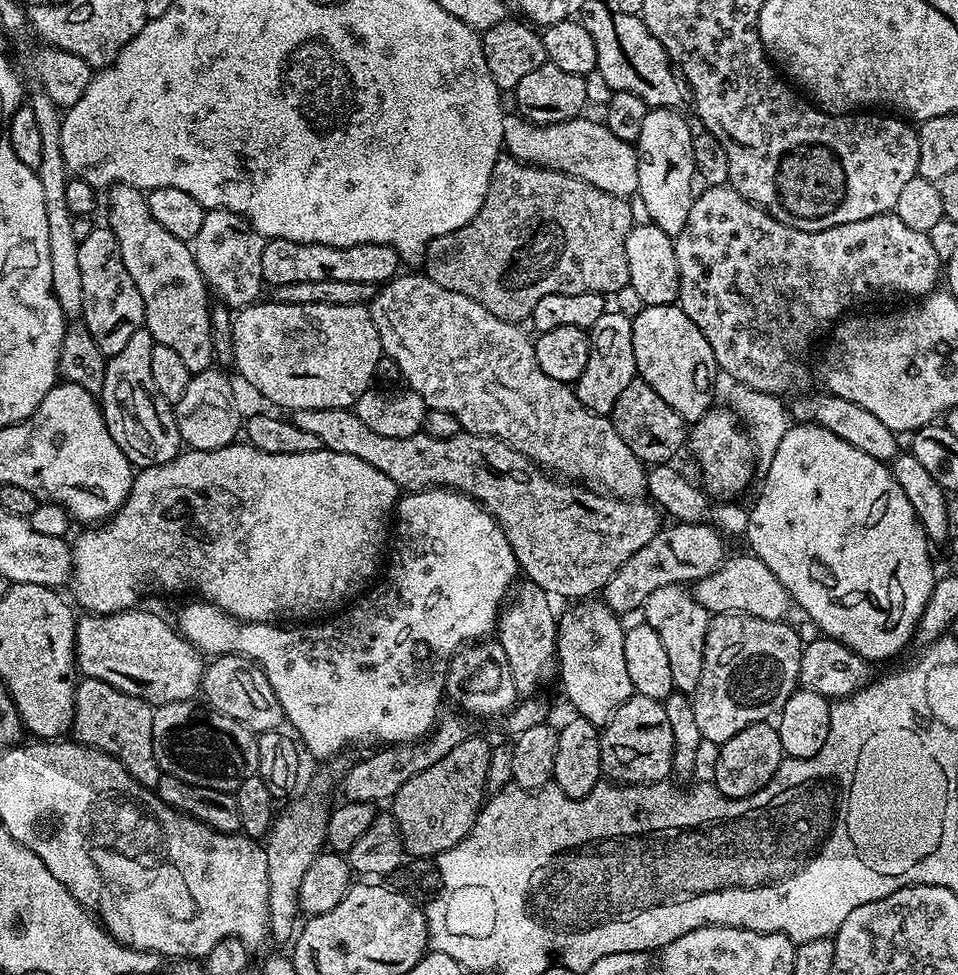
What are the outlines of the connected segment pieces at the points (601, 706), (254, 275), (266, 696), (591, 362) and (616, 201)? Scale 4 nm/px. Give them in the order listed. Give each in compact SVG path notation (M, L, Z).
M576 602L568 613L558 620L556 634L556 659L558 661L558 684L564 687L564 696L572 703L572 712L586 718L591 724L603 726L608 719L632 695L630 673L626 670L626 646L624 645L625 625L620 625L621 617L603 602Z
M209 208L205 211L202 230L194 241L194 255L198 270L202 270L211 295L221 305L233 310L248 307L261 299L260 291L266 288L262 278L262 250L266 237L252 228L252 223L236 212L225 208Z
M218 656L205 667L204 677L200 683L202 696L205 696L207 707L213 712L226 714L242 722L251 732L275 732L285 723L284 711L274 694L274 686L266 674L253 660L244 656Z
M606 310L598 322L590 330L590 358L586 362L586 370L574 381L574 391L578 402L586 406L594 414L611 417L614 402L622 395L622 390L637 379L634 362L634 334L632 333L632 317L619 310Z
M502 154L494 162L490 186L478 214L466 226L428 244L423 275L446 290L466 294L466 298L486 306L490 314L513 322L527 321L546 294L615 294L629 285L626 238L634 219L628 204L631 203L625 197L606 194L606 190L598 190L598 186L590 186L590 182L574 178L569 172L538 168Z

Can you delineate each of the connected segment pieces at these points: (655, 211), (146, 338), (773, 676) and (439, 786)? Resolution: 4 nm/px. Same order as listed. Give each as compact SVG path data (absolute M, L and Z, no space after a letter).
M649 108L642 122L642 134L638 134L634 141L640 187L638 200L648 211L647 219L673 238L686 226L686 218L690 218L694 199L691 178L696 173L690 126L688 120L678 113L676 108Z
M141 326L126 342L126 347L118 354L107 357L104 365L104 381L98 393L100 411L110 430L110 438L118 442L122 454L137 469L165 464L180 455L182 441L178 434L178 422L173 405L158 394L150 371L156 339L150 330Z
M726 612L716 614L709 619L708 633L706 634L706 650L704 651L704 661L702 662L702 682L691 697L694 706L694 719L698 721L698 730L701 737L705 741L708 740L713 746L719 746L727 742L730 738L734 738L734 734L738 730L746 730L746 726L756 724L759 720L768 720L775 717L783 708L784 703L792 697L800 683L800 653L802 651L802 639L794 629L784 620L767 620L766 618L758 618L757 616L747 616L741 612Z
M476 734L469 735L467 740L458 742L458 746L454 746L454 750L446 754L446 758L441 758L434 762L434 766L422 770L422 774L414 774L414 778L410 778L410 782L406 782L402 790L398 790L398 794L390 801L390 815L398 822L404 851L409 857L435 858L468 837L468 831L476 825L476 819L486 800L485 784L492 747L491 743L479 740Z

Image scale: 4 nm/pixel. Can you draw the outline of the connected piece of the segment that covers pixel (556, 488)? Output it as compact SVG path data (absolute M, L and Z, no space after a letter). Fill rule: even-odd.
M298 408L291 413L291 422L294 426L298 426L298 430L307 430L309 434L314 434L318 438L318 442L329 452L337 452L338 454L354 454L354 458L362 458L362 462L370 462L370 466L374 466L374 470L382 470L382 474L386 474L386 478L390 478L396 483L397 489L407 490L408 492L421 492L424 488L450 488L454 492L466 494L470 499L477 500L489 514L498 522L498 526L506 534L506 542L510 542L510 550L514 550L514 558L516 559L516 567L521 573L524 572L529 581L538 586L542 586L542 590L546 590L549 596L559 598L565 596L568 602L576 602L581 598L592 598L595 594L603 593L608 587L610 578L614 578L614 574L626 562L630 562L630 558L634 558L634 554L638 554L638 550L642 550L642 546L646 546L646 542L650 542L650 538L654 538L654 534L659 532L662 527L661 513L655 504L644 498L634 500L622 500L618 496L611 494L603 494L599 496L596 491L588 486L581 486L576 482L569 482L564 478L553 478L539 464L534 463L530 458L526 458L517 448L500 440L497 436L479 436L473 432L461 431L454 438L434 438L427 436L423 430L415 432L412 436L406 438L386 438L382 434L377 434L375 430L370 430L370 426L366 426L366 422L362 422L362 418L356 416L355 411L346 408ZM644 524L644 532L636 532Z

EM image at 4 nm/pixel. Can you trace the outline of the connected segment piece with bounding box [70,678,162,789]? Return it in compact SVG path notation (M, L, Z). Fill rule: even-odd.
M84 678L77 683L74 698L74 716L72 718L71 735L87 748L96 748L99 752L110 754L122 762L122 766L143 788L155 789L161 778L161 770L154 758L154 708L142 698L134 698L134 694L126 694L110 682L102 682L98 678Z

